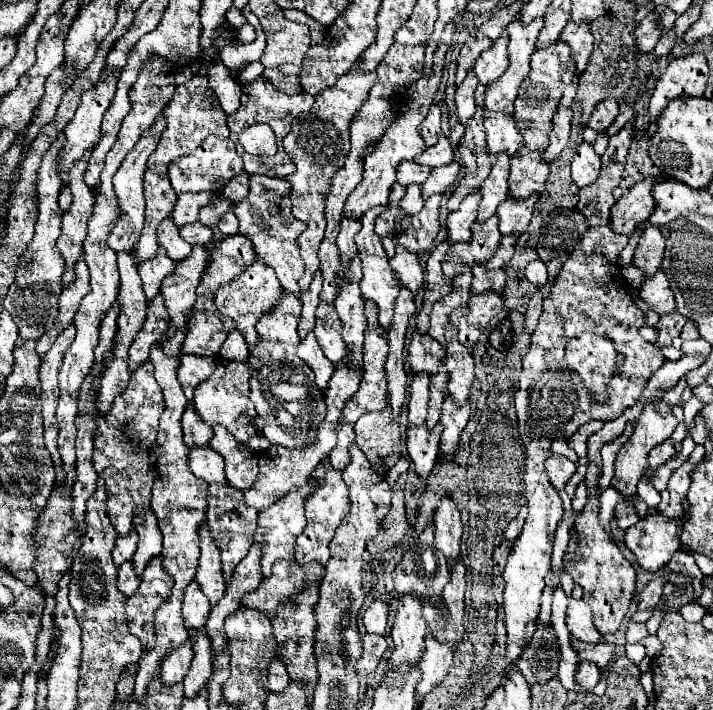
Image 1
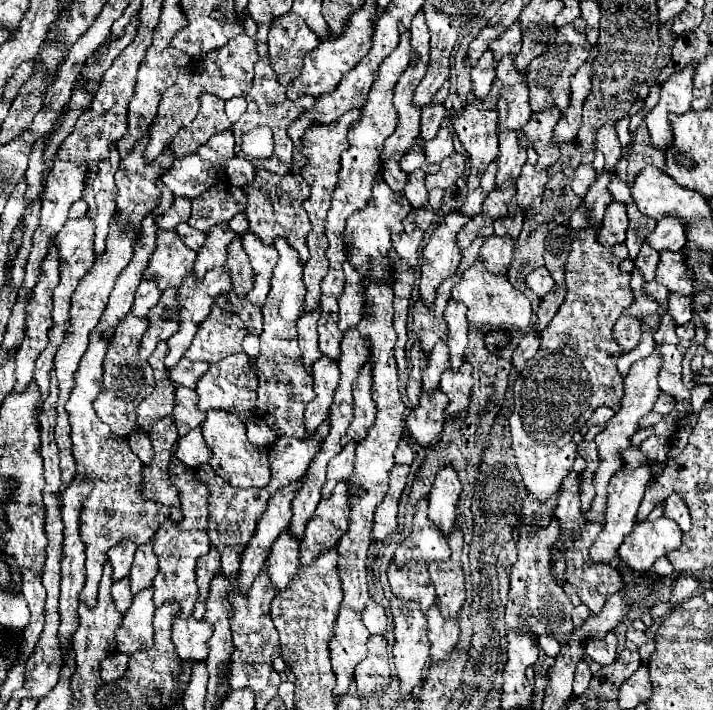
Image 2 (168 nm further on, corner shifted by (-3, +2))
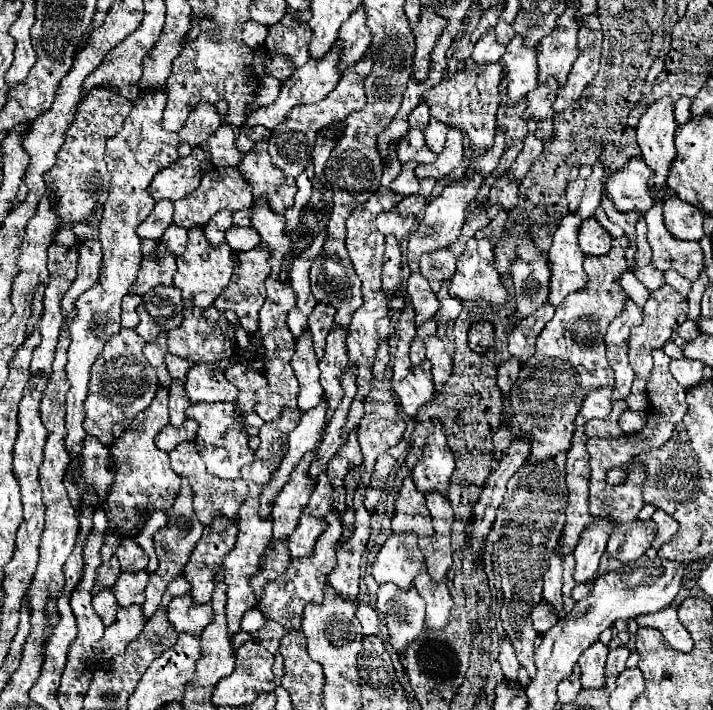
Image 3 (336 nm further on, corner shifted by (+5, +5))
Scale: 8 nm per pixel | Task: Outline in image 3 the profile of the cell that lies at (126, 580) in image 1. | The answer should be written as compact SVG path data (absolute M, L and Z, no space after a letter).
M107 589L107 591L99 591L95 597L93 597L93 607L95 607L95 613L101 617L103 625L111 625L115 621L115 613L119 609L117 605L117 599L113 595L113 589Z

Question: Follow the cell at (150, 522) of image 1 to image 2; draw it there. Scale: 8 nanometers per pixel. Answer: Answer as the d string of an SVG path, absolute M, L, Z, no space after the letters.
M143 544L135 552L135 562L133 562L131 574L129 574L131 594L137 594L145 588L151 588L155 574L157 574L157 556L155 556L151 544Z

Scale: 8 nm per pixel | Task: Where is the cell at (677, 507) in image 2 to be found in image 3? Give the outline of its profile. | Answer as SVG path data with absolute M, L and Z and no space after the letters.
M657 509L651 519L657 525L657 537L655 537L653 547L659 549L663 543L669 543L673 539L673 535L679 531L679 523L675 523L675 519L667 515L663 509Z

